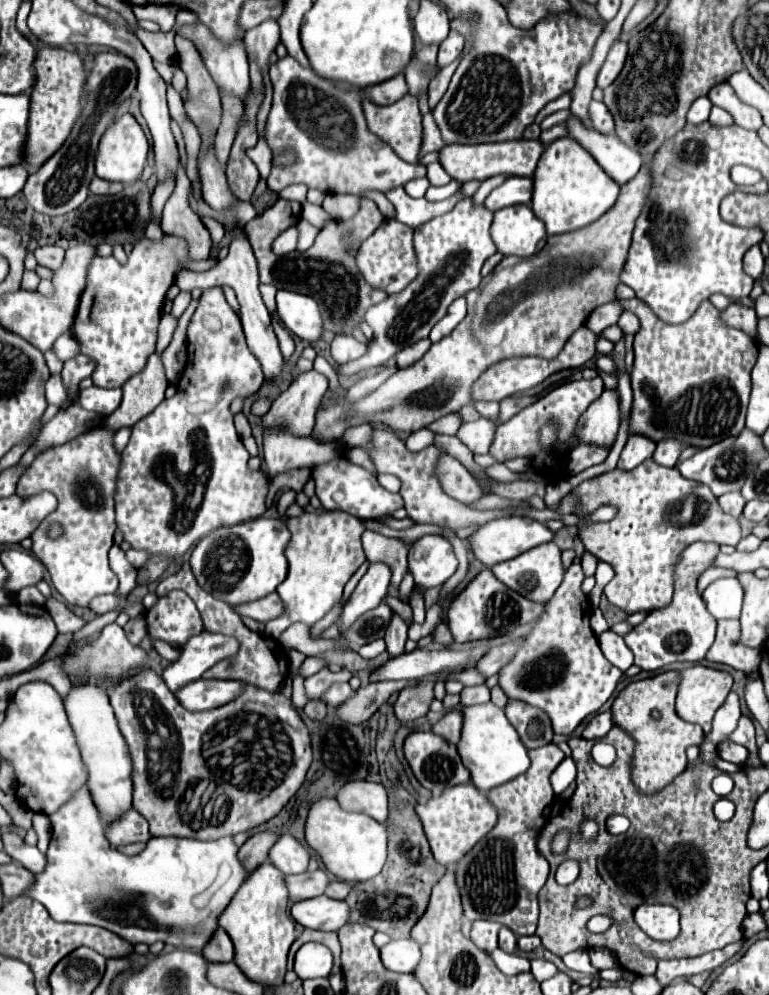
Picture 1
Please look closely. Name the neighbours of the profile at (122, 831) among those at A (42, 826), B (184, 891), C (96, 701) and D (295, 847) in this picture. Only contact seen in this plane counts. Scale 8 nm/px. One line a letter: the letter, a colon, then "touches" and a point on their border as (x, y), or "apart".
A: apart
B: touches (107, 839)
C: touches (117, 817)
D: apart

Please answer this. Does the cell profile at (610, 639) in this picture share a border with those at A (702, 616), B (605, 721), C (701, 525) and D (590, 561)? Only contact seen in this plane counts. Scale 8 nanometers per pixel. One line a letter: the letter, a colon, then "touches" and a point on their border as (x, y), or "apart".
A: touches (629, 649)
B: apart
C: apart
D: apart

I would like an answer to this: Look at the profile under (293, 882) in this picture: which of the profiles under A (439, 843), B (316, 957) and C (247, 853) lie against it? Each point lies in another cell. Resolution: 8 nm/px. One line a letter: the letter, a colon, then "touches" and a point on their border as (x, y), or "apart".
A: apart
B: apart
C: apart

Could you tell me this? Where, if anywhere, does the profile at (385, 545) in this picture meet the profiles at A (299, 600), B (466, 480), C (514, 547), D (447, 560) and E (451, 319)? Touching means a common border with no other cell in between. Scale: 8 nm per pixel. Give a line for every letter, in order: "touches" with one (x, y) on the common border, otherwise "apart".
A: touches (361, 544)
B: apart
C: apart
D: touches (407, 560)
E: apart

